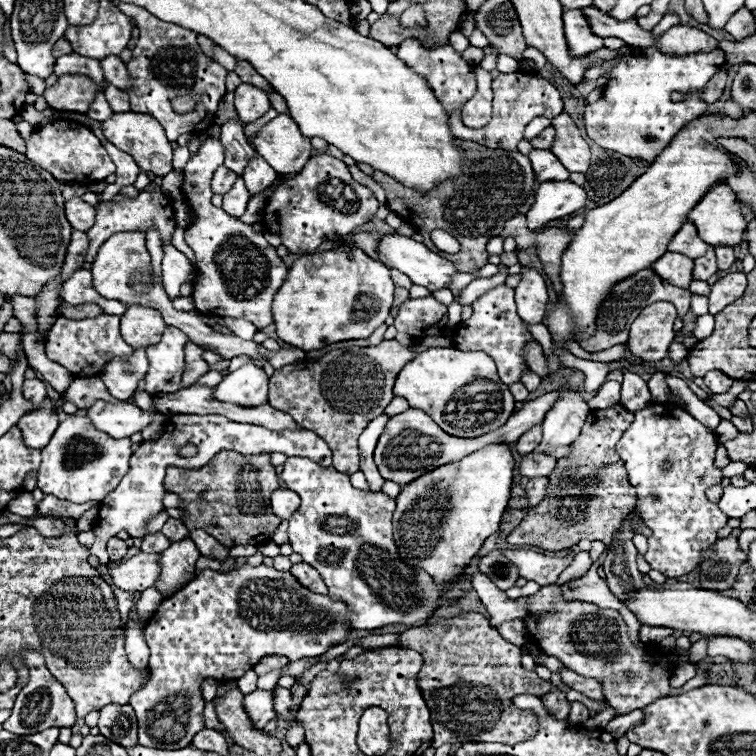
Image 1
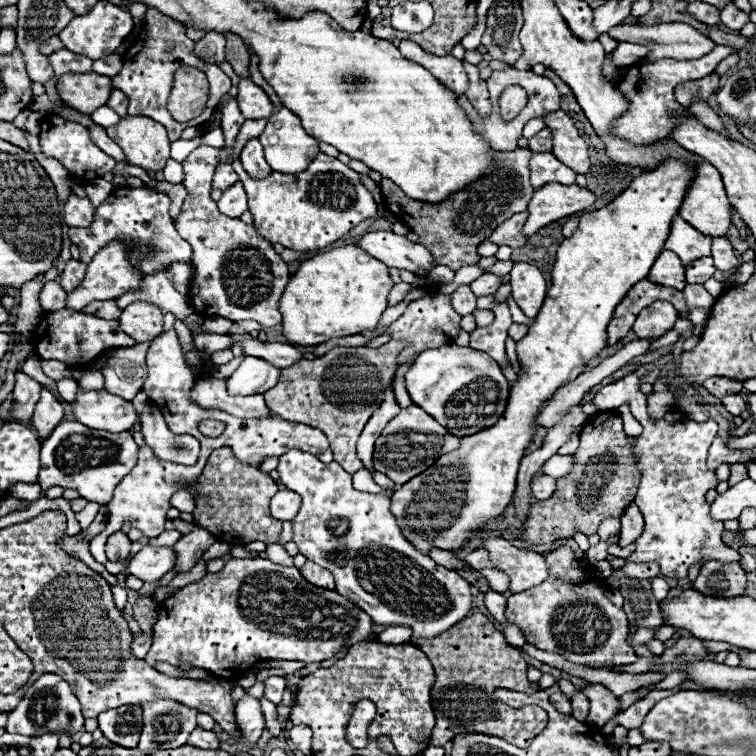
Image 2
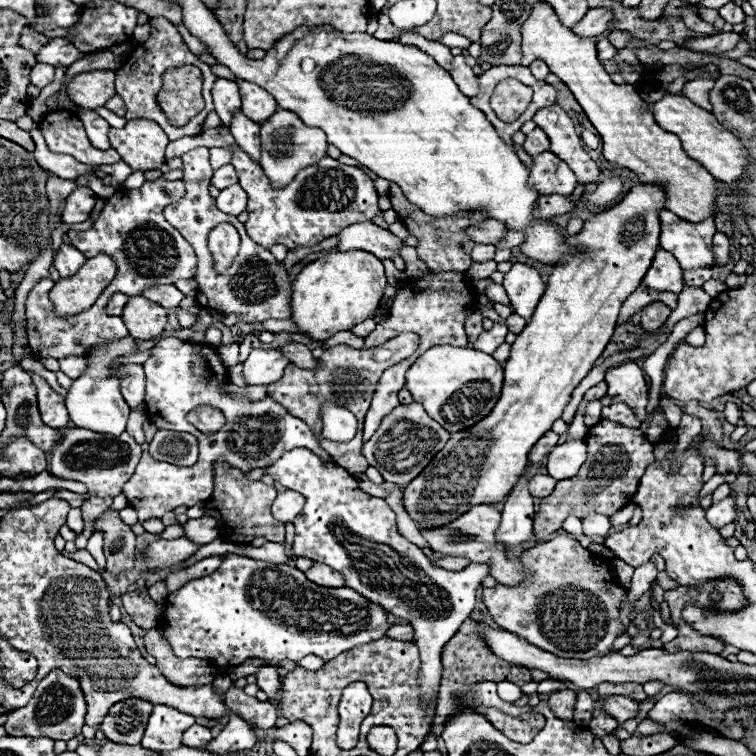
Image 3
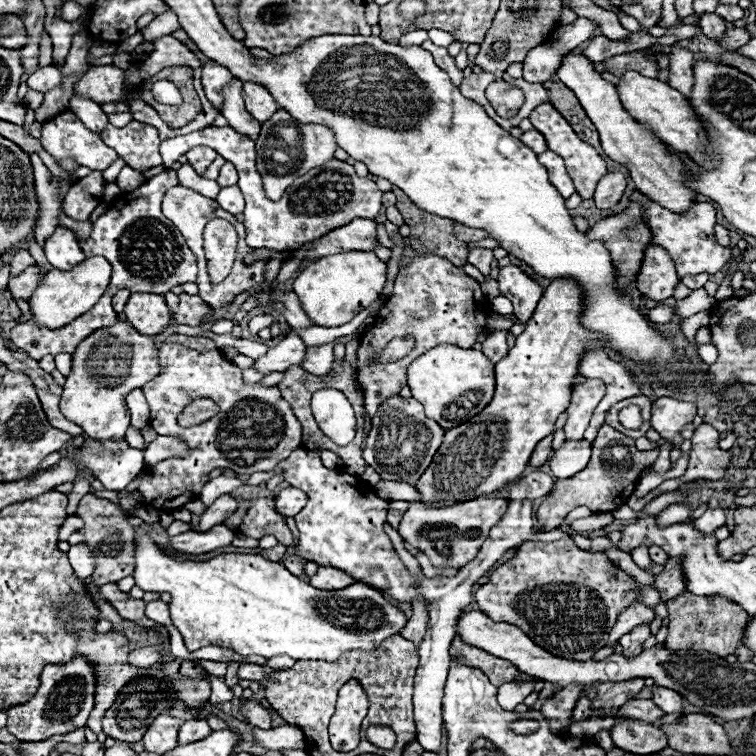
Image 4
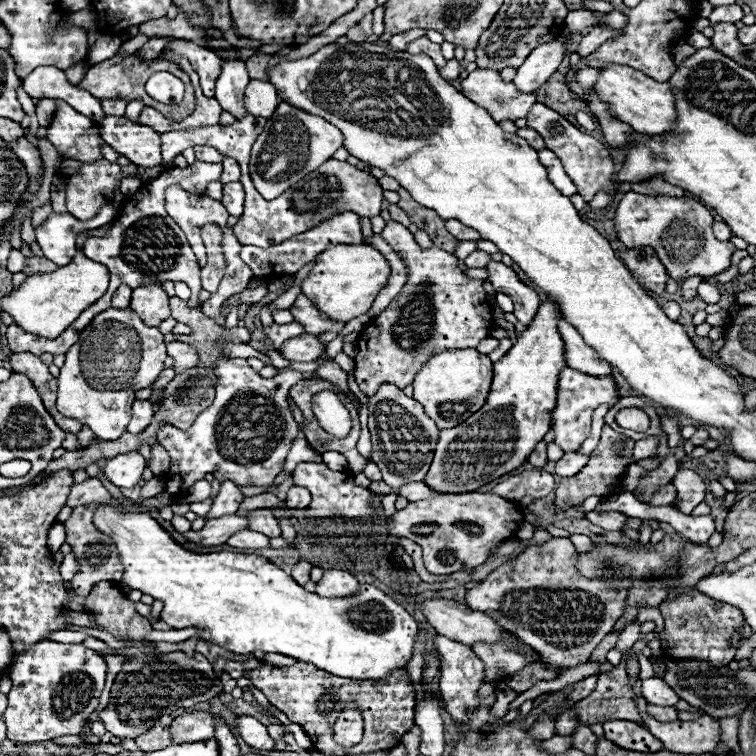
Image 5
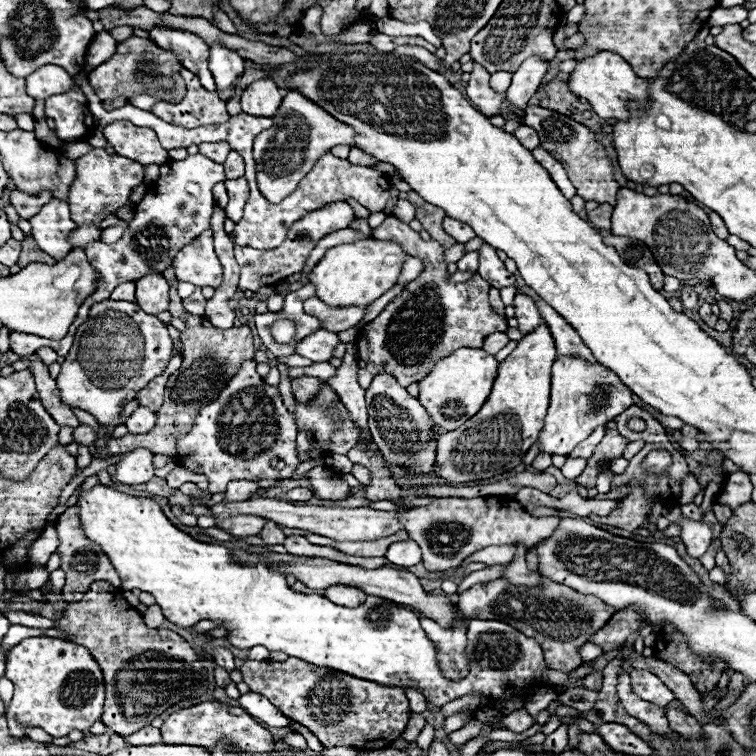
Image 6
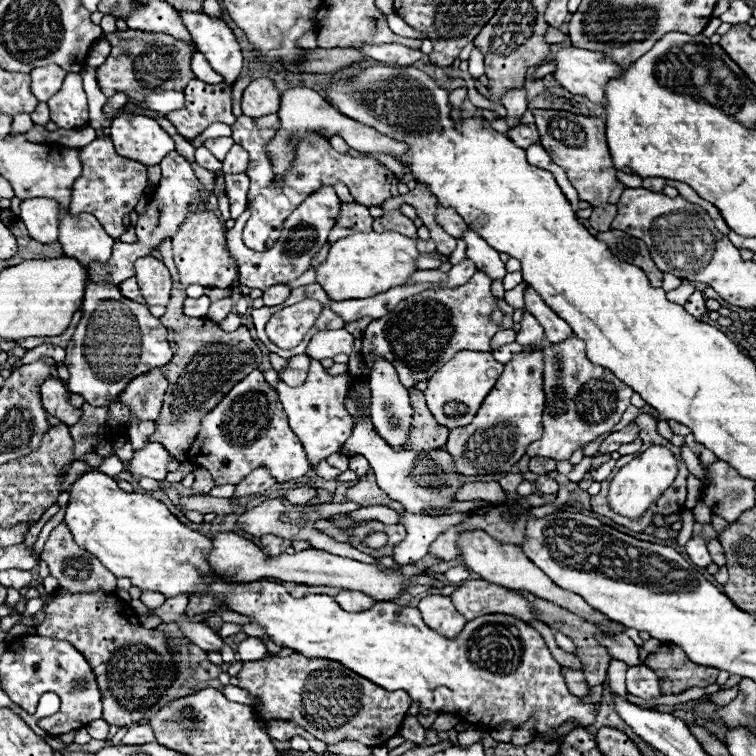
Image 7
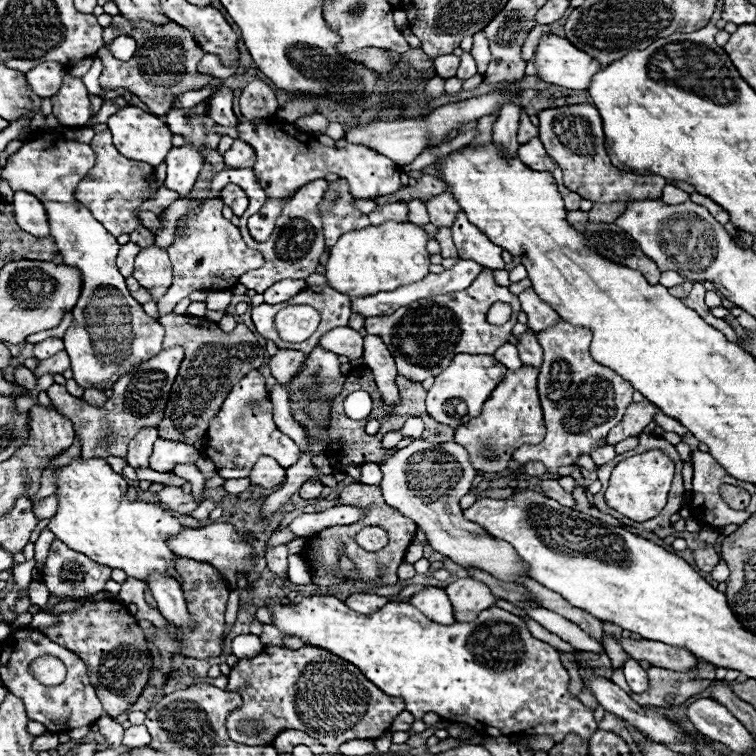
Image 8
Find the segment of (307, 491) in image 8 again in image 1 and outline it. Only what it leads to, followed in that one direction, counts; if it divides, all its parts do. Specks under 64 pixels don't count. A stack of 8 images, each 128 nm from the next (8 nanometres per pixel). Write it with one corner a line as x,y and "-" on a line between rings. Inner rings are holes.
278,488
272,494
270,502
272,502
272,512
280,520
288,520
300,508
300,498
292,490
284,490
284,488

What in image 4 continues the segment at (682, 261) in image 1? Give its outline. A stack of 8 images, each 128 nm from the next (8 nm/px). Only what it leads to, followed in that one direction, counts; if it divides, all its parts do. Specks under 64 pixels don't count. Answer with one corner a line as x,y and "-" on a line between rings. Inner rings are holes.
648,246
636,276
636,288
640,294
652,300
666,300
672,296
678,282
680,278
676,276
676,268
672,258
668,258
668,252
658,246

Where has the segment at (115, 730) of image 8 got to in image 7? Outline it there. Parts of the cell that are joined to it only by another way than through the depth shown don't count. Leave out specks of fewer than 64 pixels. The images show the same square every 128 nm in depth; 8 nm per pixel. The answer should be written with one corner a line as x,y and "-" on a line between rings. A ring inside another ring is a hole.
100,718
96,722
90,722
86,728
88,728
88,732
90,732
92,738
96,738
96,740
108,740
108,728
110,728
110,724
104,718

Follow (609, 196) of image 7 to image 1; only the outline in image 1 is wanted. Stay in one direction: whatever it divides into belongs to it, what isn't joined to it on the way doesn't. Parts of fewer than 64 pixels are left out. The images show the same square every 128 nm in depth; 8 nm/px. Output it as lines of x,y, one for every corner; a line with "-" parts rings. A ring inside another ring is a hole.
558,114
552,120
552,126
556,130
556,138
552,144
552,154
570,170
570,172
582,172
590,166
590,148
584,142
580,130
572,122
568,114

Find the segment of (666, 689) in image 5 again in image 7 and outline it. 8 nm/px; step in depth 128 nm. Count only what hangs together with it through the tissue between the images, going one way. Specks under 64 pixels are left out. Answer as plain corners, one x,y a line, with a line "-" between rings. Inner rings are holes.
630,666
626,672
628,692
640,698
656,698
660,696
660,686
656,674
648,666

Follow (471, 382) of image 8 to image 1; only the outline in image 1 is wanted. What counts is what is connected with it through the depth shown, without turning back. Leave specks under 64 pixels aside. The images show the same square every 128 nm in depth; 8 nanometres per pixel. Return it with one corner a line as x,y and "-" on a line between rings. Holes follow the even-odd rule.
430,348
410,360
398,374
394,384
394,394
404,396
412,408
424,410
444,432
458,438
478,438
500,428
508,416
514,412
514,398
500,382
494,360
484,352
464,352
458,348

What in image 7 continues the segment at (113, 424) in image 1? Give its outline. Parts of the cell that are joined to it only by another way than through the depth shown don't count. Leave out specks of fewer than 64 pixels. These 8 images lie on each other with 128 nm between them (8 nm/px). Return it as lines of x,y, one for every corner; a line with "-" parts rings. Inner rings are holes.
88,274
86,278
86,296
82,302
82,320
76,326
76,332
72,336
72,340
66,346
66,368
70,372
68,378
68,386
70,392
80,394
86,402
92,402
92,406
104,406
110,404
114,400
118,400
120,390
132,380
136,378
136,374
144,374
156,366
164,366
168,364
172,358
172,350
168,346
168,330
164,330
164,326
160,324
158,318
154,318
146,306
132,302
128,298
122,296
120,288
108,280
102,282
94,282
92,276

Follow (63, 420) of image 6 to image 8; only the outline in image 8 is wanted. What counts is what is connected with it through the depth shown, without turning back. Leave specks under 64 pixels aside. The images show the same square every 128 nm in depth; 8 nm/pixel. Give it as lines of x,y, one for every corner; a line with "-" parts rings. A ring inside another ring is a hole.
182,346
162,350
148,362
138,364
132,372
120,376
112,386
112,396
102,406
92,406
92,404
84,402
82,398
68,394
68,390
64,386
52,384
48,388
52,406
56,406
56,410
60,410
60,414
70,418
76,428
86,428
86,446
82,448
80,456
82,458
96,458
96,456
124,458
128,442
142,428
158,428
158,424
164,420
164,410
166,410
170,390
172,390
172,384
174,384
174,378
178,374
182,360
184,360

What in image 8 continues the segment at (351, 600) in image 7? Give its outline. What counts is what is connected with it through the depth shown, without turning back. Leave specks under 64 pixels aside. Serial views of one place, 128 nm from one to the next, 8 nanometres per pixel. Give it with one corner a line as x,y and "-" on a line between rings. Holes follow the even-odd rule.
352,594
346,604
360,614
372,614
376,610
380,610
382,606
388,604
386,596
378,596
378,594

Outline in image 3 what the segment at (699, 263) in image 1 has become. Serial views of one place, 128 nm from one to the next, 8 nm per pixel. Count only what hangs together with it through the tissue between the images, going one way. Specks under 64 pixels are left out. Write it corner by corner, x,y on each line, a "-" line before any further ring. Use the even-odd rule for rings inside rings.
700,268
700,270
684,270
684,284
702,288
706,280
712,278
712,268

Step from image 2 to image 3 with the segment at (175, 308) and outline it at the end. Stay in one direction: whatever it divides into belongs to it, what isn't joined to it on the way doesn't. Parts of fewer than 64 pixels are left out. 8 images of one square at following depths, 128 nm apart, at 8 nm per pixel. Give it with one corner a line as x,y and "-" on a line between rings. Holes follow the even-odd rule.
156,286
152,290
144,290
142,296
148,296
152,302
160,302
166,308
174,308
180,304
180,298
184,294
176,286

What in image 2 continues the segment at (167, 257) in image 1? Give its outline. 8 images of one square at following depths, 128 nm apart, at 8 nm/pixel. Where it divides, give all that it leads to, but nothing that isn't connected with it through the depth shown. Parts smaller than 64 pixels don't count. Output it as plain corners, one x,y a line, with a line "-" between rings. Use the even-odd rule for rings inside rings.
176,264
170,270
170,276
172,276
174,284
186,284
186,282
190,282
192,274
194,274
194,270
192,270
190,264

